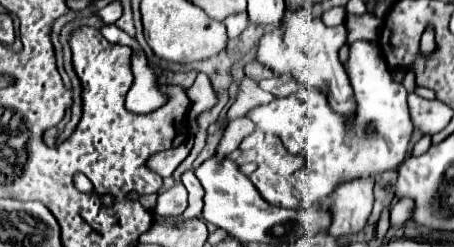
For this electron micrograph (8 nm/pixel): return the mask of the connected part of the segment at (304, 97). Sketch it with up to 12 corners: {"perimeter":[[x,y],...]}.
{"perimeter":[[351,44],[351,128],[317,88],[247,112],[307,164],[301,200],[393,172],[413,134],[377,44]]}

